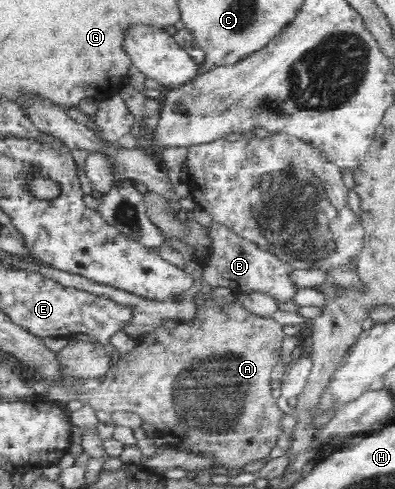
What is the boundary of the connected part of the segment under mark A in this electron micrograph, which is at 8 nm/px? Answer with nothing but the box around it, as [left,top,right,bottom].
[47,281,286,468]

